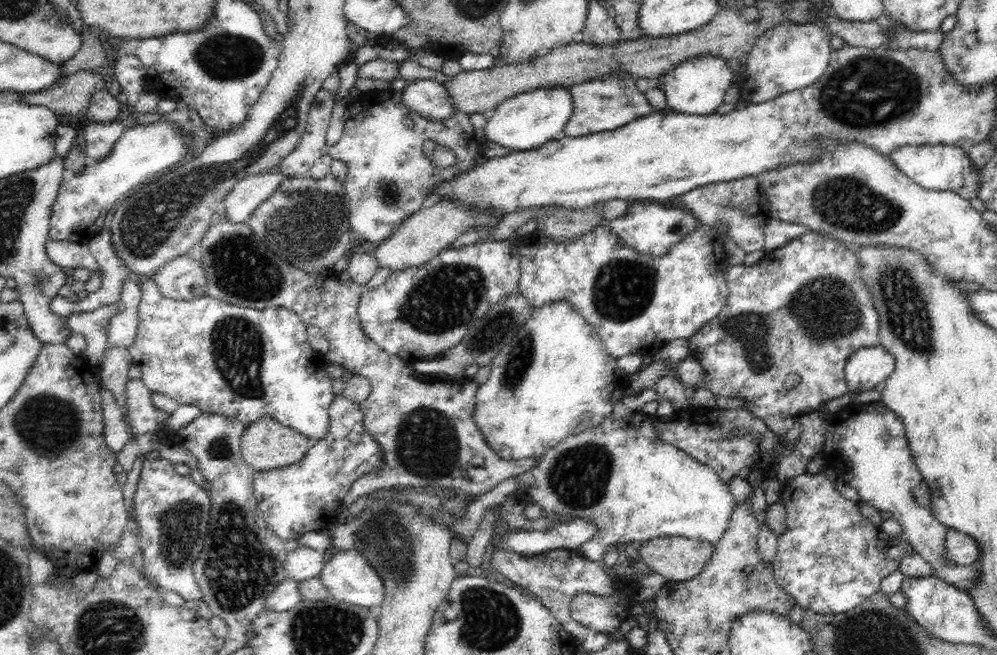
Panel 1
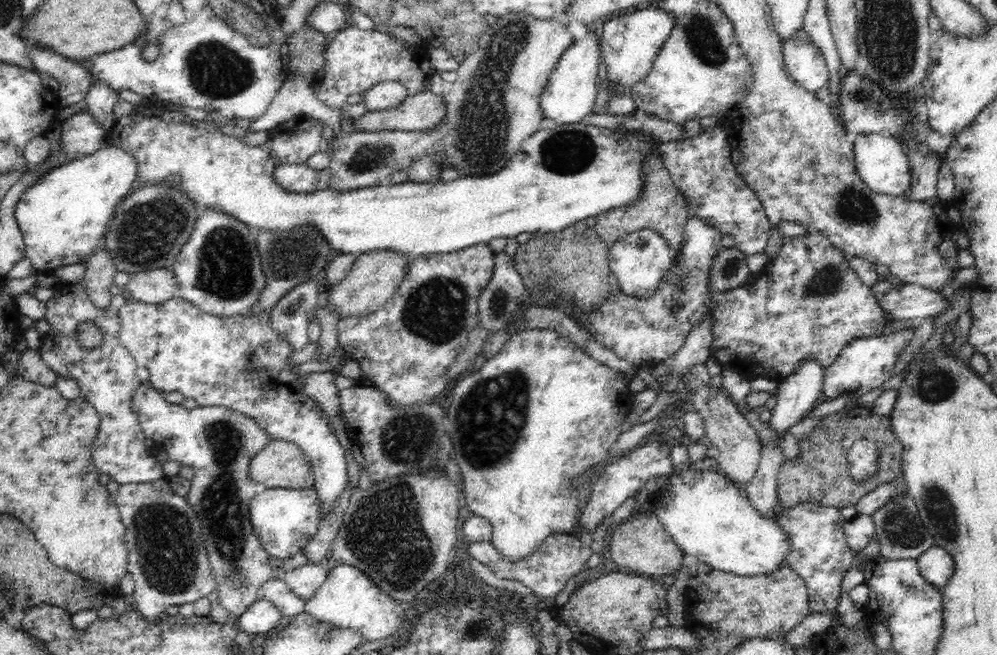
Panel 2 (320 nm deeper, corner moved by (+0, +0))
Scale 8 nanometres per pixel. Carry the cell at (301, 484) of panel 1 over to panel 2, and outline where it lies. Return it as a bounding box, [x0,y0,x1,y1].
[249,485,321,558]

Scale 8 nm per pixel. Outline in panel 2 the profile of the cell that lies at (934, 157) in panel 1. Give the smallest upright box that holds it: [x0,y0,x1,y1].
[853,133,912,196]

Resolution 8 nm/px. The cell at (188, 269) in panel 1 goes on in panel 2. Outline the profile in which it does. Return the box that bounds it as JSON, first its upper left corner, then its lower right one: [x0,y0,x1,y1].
[123,268,178,304]

